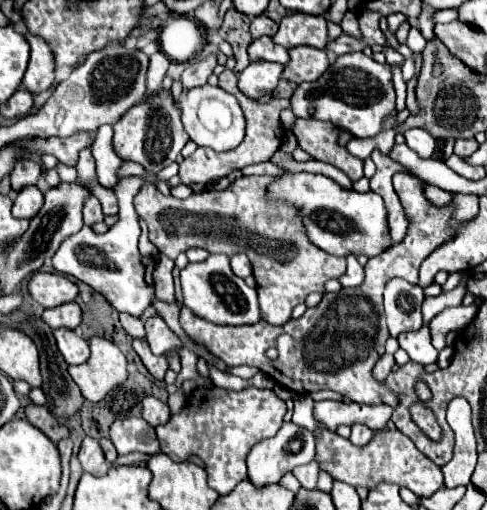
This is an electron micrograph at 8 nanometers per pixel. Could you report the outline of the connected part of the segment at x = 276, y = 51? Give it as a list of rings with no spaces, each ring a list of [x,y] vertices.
[[[263,36],[263,38],[251,42],[251,46],[249,46],[249,58],[251,58],[251,62],[257,62],[257,60],[279,62],[279,64],[287,64],[289,62],[287,50],[283,46],[273,44],[273,40],[269,36]]]

